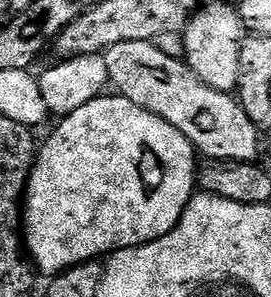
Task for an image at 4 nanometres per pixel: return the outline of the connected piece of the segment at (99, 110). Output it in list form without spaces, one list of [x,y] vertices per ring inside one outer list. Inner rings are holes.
[[[105,93],[100,98],[82,105],[82,109],[74,109],[74,113],[63,116],[57,123],[60,124],[53,129],[52,136],[45,143],[39,144],[36,164],[32,167],[28,186],[22,196],[22,243],[26,248],[27,258],[31,260],[41,276],[55,277],[74,265],[91,263],[111,255],[114,251],[158,241],[176,228],[186,205],[192,200],[198,187],[198,152],[189,139],[182,137],[182,133],[178,133],[178,129],[170,125],[170,121],[162,121],[162,117],[154,117],[154,113],[146,113],[142,105],[134,105],[134,101],[130,101],[125,95]]]

